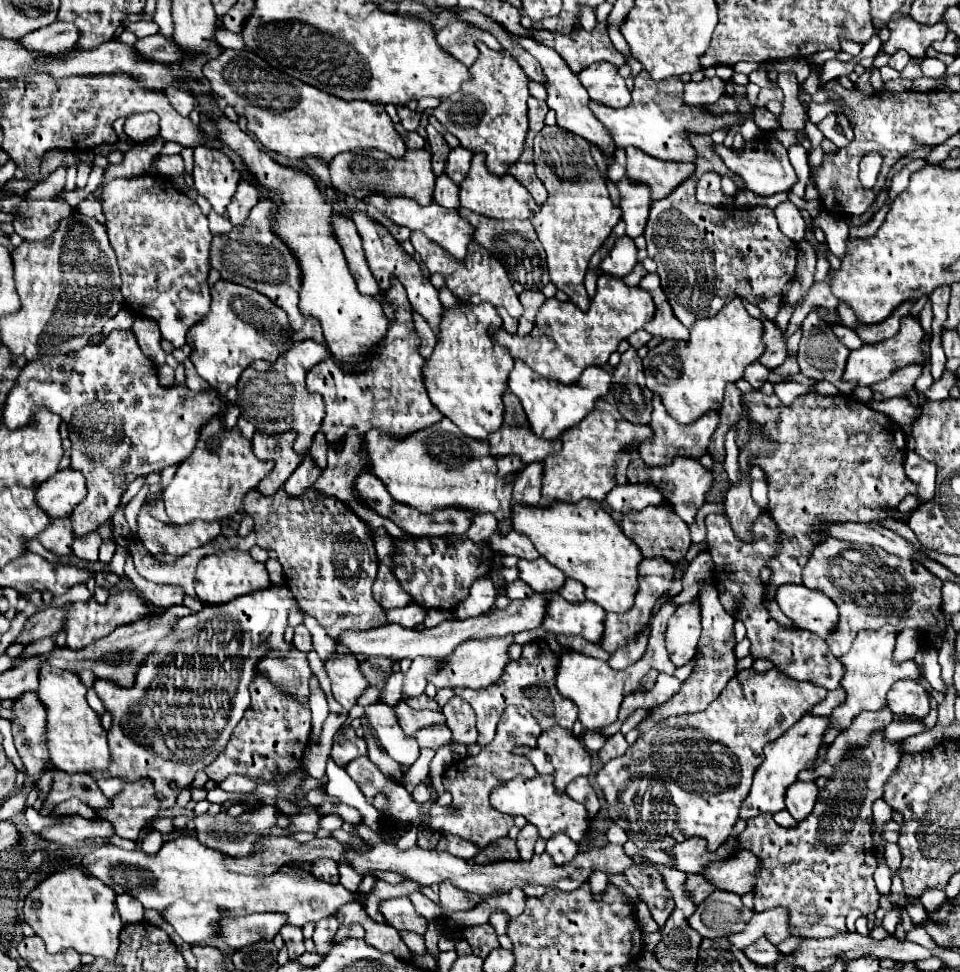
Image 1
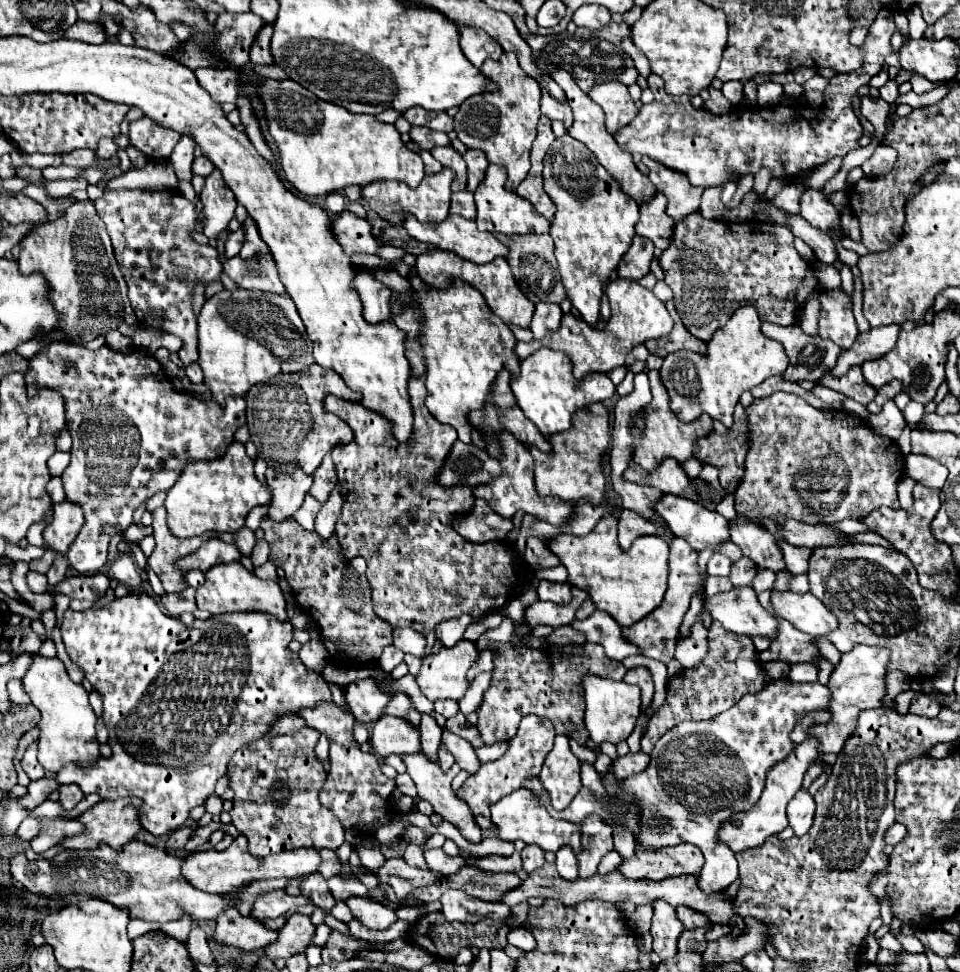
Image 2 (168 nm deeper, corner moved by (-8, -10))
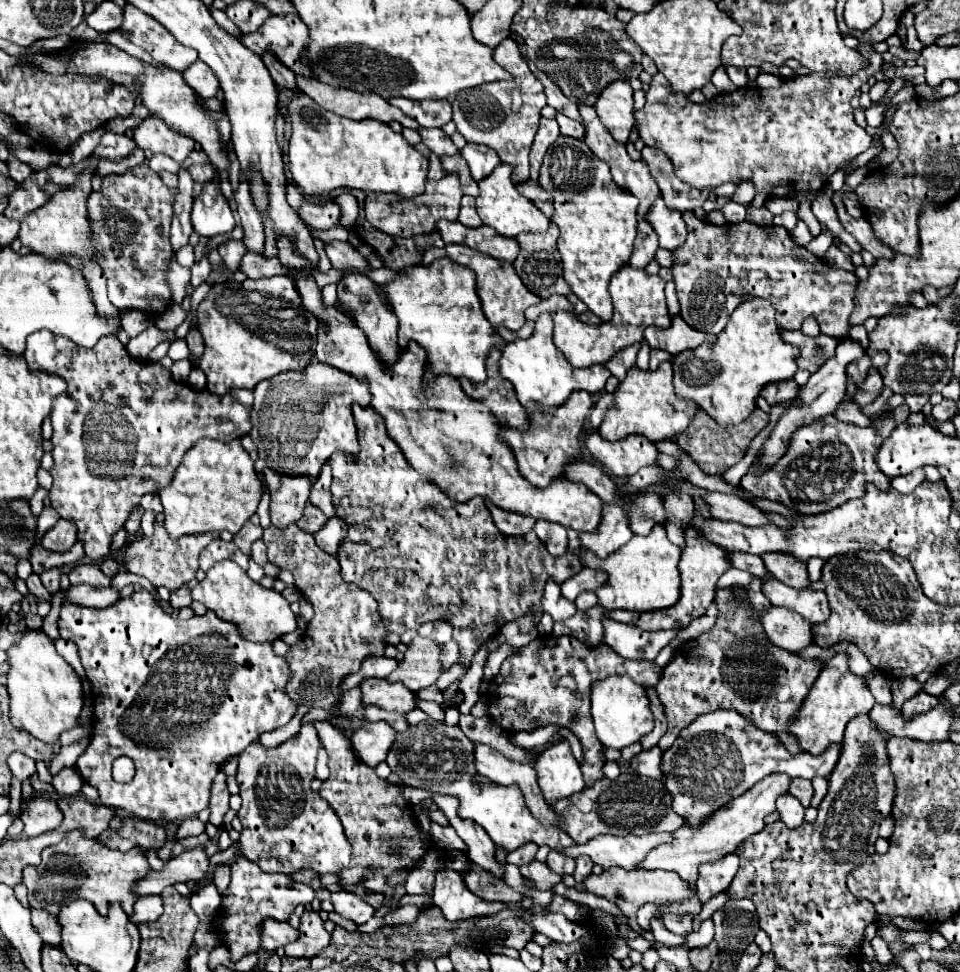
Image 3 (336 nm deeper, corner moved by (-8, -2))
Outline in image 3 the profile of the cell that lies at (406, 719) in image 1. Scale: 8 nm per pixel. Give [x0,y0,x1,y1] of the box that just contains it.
[353,723,395,767]

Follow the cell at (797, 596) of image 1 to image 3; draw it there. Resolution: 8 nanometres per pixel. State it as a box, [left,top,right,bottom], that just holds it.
[763,579,829,625]

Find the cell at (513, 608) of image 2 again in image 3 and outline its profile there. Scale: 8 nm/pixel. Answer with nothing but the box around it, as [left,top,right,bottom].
[489,637,661,787]

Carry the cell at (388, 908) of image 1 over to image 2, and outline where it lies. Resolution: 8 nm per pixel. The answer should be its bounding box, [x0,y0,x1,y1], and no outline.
[347,897,397,929]

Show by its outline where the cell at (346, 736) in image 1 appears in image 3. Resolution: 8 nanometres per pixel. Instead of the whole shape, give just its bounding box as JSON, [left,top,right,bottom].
[315,721,429,901]

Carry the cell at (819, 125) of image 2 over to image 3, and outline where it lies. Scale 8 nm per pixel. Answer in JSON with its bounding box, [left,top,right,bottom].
[635,42,881,197]

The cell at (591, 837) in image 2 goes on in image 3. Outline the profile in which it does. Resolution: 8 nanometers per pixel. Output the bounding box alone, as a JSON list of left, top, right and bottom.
[573,857,593,881]

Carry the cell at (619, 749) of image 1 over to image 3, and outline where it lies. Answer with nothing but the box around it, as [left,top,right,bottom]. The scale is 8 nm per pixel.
[631,747,663,779]

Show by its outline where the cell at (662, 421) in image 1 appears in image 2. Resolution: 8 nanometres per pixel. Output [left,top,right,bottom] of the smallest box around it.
[633,371,713,471]

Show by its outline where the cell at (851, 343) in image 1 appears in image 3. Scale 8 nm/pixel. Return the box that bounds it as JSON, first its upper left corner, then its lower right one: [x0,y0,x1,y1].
[781,331,837,373]

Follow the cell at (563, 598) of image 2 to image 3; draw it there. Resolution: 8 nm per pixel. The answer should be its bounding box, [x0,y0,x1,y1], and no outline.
[543,581,577,621]

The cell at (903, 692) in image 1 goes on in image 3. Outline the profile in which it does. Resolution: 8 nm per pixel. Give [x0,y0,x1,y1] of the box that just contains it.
[903,691,939,719]

